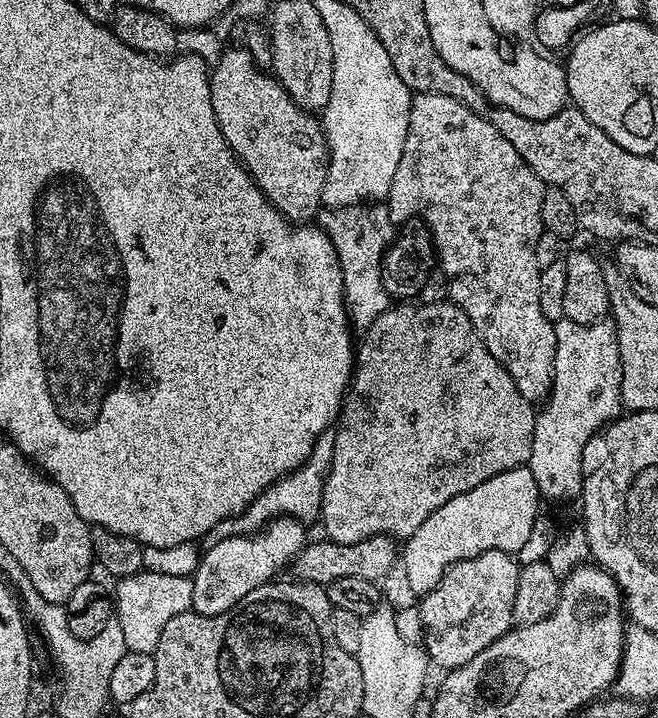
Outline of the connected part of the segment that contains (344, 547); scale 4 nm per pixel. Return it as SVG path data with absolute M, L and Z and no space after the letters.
M371 536L362 542L339 544L327 538L305 543L292 560L291 575L305 584L332 584L336 579L356 578L380 582L380 579L398 564L398 544L391 536Z

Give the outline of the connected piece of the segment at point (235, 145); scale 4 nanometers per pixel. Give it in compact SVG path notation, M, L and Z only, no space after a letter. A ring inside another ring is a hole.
M267 71L261 76L246 72L246 76L242 76L242 80L236 84L242 88L258 86L258 92L264 94L264 100L260 96L260 102L234 102L234 106L240 104L240 108L248 108L246 114L214 114L214 118L218 118L222 138L226 138L230 150L252 176L252 181L260 187L264 197L289 222L315 221L317 212L322 208L322 186L326 186L328 173L328 145L321 121L313 113L299 108L275 75ZM254 106L258 112L254 112ZM262 106L270 110L262 112Z

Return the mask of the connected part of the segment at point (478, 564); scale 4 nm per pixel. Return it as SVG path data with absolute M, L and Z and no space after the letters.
M492 549L478 554L477 557L458 561L450 565L438 584L422 596L419 601L420 608L418 607L418 620L422 625L422 639L424 638L422 644L429 661L435 667L437 664L441 670L458 668L513 629L514 594L518 591L518 574L521 570L521 565L516 564L516 559L513 553Z

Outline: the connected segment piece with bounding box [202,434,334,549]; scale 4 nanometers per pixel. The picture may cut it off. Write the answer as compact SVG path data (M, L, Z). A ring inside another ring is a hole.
M325 434L319 436L315 446L312 447L312 453L308 455L308 461L295 468L288 476L277 480L271 484L268 489L253 500L239 516L231 520L218 522L214 530L210 530L203 538L202 544L205 549L218 546L226 538L235 536L247 536L251 533L260 531L269 521L275 520L277 516L291 516L292 519L301 522L315 521L320 515L320 503L322 502L322 490L324 489L324 477L328 475L328 466L334 458L334 435Z

